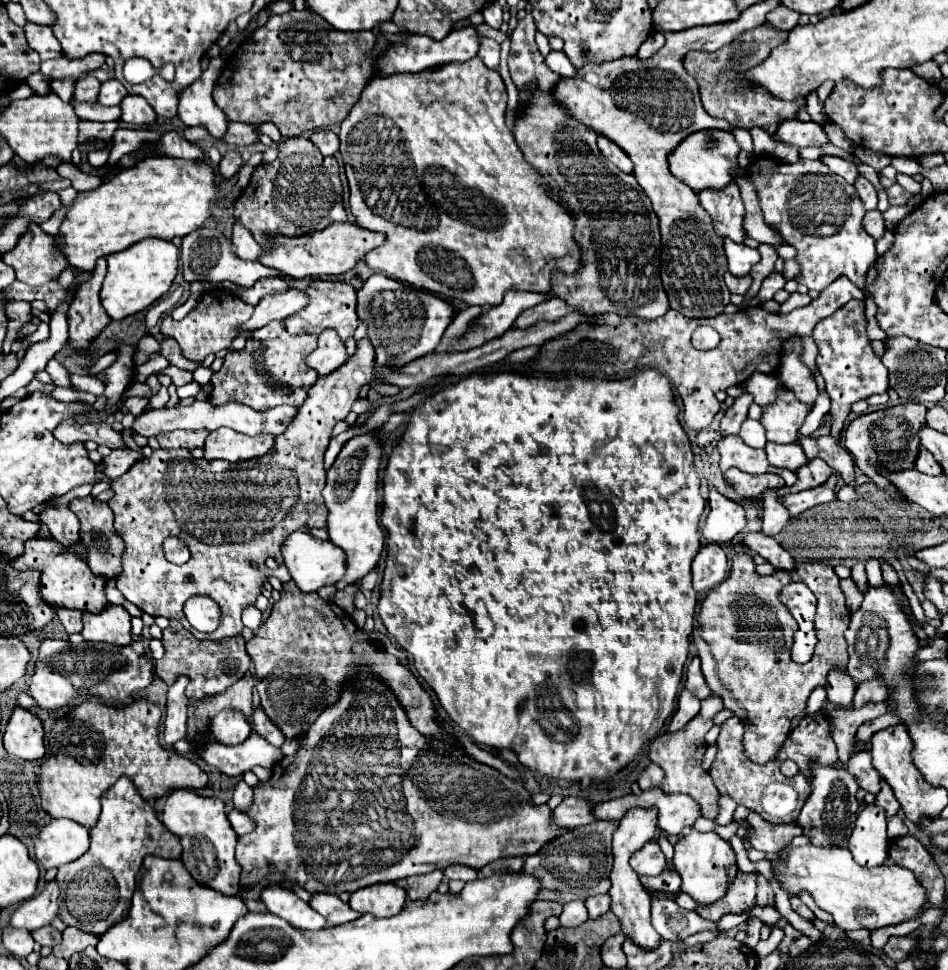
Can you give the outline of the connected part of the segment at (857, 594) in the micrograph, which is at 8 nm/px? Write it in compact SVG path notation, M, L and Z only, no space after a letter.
M852 577L842 579L842 581L840 581L840 589L842 589L844 597L846 597L846 607L848 607L848 611L850 611L850 613L856 613L856 611L860 609L860 603L862 603L864 593L858 589L858 585L854 583Z

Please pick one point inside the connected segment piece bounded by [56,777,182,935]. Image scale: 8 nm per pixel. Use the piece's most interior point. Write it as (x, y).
(95, 892)

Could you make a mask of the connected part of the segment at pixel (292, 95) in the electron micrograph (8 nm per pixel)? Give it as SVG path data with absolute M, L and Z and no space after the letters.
M308 9L272 15L268 23L256 29L238 47L234 57L226 61L214 87L214 101L224 109L228 121L272 121L282 137L298 137L306 131L344 121L366 81L376 71L384 75L398 71L416 73L434 65L468 61L478 53L480 35L474 25L452 31L442 41L412 35L404 43L394 43L386 57L368 59L374 41L376 35L372 31L332 29L320 15L310 13Z

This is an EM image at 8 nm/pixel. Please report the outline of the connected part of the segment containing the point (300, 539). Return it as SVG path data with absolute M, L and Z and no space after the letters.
M296 531L296 533L288 535L288 539L282 545L282 555L284 555L284 563L300 591L318 591L324 585L336 585L346 573L346 555L342 553L342 549L338 549L338 545L334 545L330 541L316 539L310 533Z

